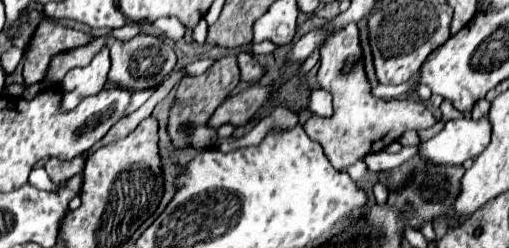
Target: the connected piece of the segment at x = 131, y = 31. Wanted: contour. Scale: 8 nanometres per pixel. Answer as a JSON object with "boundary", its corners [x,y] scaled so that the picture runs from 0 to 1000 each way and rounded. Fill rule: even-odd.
{"boundary":[[[250,93],[250,101],[242,101],[242,109],[234,109],[234,117],[222,117],[222,125],[218,125],[218,141],[222,141],[226,157],[234,157],[234,165],[261,157],[269,133],[273,133],[273,117],[269,117],[265,101],[257,101],[257,93]]]}

